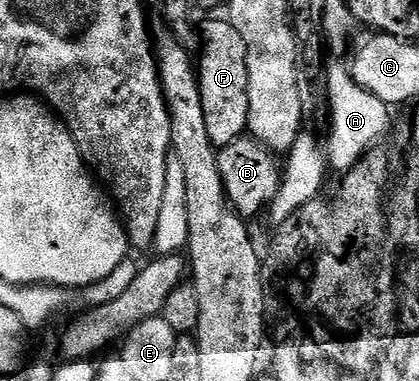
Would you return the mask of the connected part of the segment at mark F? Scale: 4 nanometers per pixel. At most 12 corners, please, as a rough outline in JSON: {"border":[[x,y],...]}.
{"border":[[230,20],[201,25],[197,76],[209,139],[247,133],[249,63]]}

